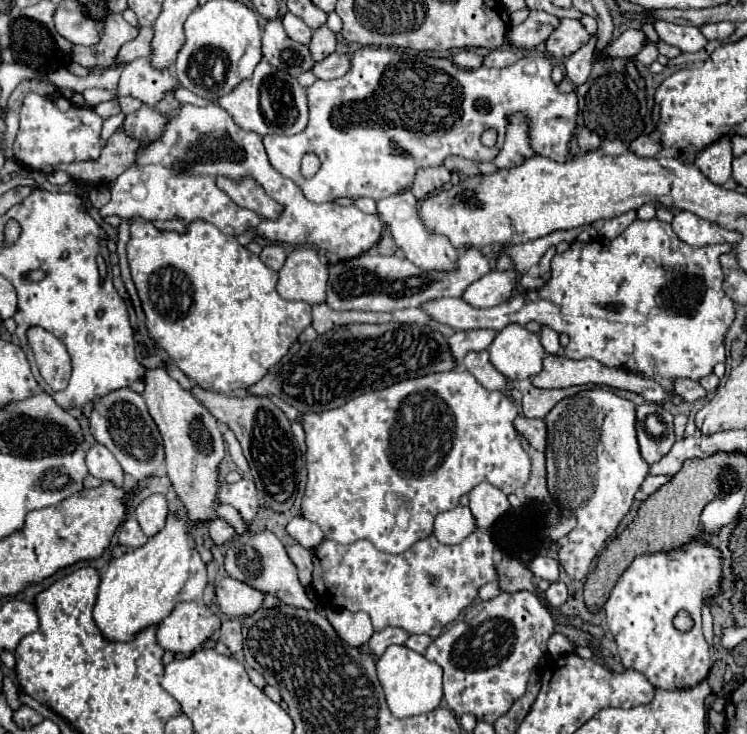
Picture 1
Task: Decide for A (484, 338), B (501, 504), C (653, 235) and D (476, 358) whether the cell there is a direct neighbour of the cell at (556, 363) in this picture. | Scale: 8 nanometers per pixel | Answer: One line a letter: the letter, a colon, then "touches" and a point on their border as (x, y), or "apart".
A: apart
B: apart
C: touches (619, 368)
D: apart

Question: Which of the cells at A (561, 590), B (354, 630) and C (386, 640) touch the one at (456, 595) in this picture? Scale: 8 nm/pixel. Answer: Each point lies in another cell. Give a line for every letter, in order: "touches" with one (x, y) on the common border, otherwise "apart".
A: apart
B: touches (356, 611)
C: touches (394, 626)

